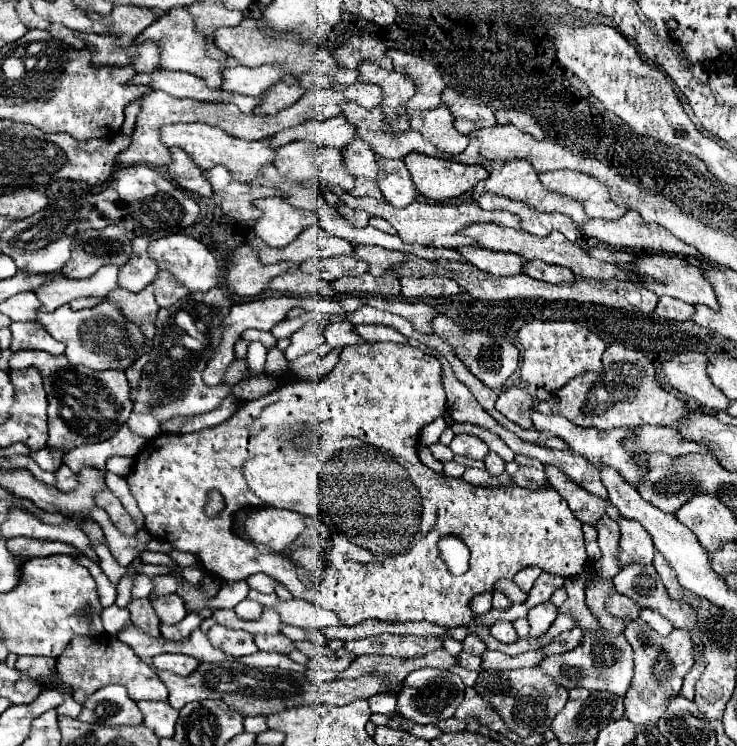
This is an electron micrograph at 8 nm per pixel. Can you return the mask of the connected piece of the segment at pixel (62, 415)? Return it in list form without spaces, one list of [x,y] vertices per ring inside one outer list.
[[[40,350],[14,352],[8,364],[10,370],[34,366],[42,374],[48,394],[48,446],[52,448],[72,450],[82,444],[108,440],[118,432],[132,412],[130,384],[124,372],[72,366],[66,356],[52,356]]]

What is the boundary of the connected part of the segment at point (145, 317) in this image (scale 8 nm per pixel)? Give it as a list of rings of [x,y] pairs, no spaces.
[[[146,286],[138,294],[128,292],[124,288],[116,288],[114,292],[110,292],[110,296],[106,296],[106,300],[114,300],[114,304],[118,304],[118,308],[122,308],[122,314],[132,324],[140,326],[142,332],[146,332],[146,330],[150,330],[150,326],[154,326],[158,304],[154,300],[152,286]]]

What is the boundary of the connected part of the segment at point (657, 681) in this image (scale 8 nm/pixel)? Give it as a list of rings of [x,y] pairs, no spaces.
[[[634,620],[628,622],[624,636],[634,650],[634,678],[624,694],[624,716],[632,724],[656,724],[666,712],[670,700],[680,694],[682,678],[694,666],[694,644],[690,632],[674,628],[668,636],[658,636],[646,622]]]

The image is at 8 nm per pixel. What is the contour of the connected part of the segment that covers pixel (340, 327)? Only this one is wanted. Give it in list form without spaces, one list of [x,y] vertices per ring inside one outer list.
[[[332,322],[326,326],[326,342],[332,348],[342,348],[350,344],[358,344],[358,336],[350,322]]]

